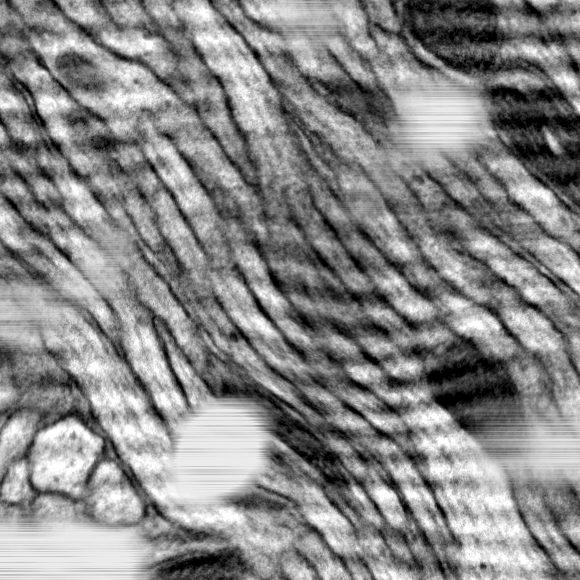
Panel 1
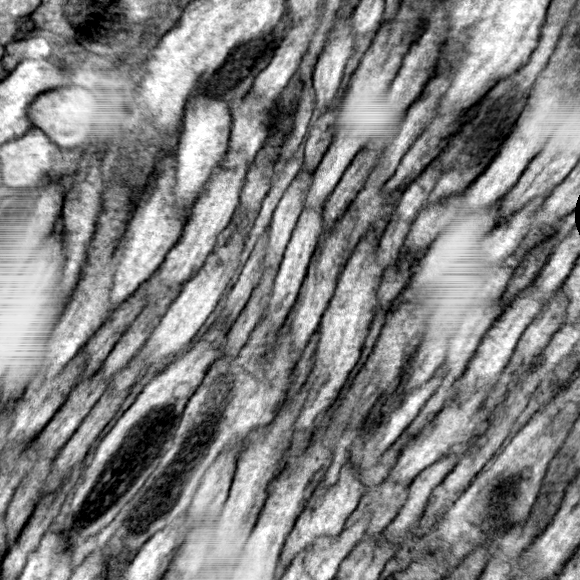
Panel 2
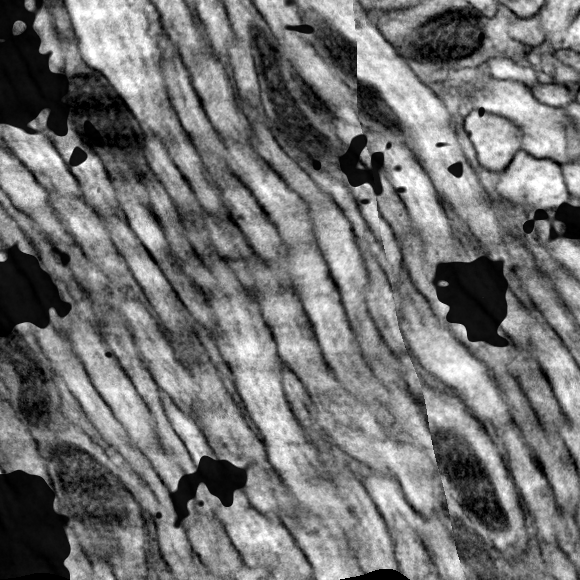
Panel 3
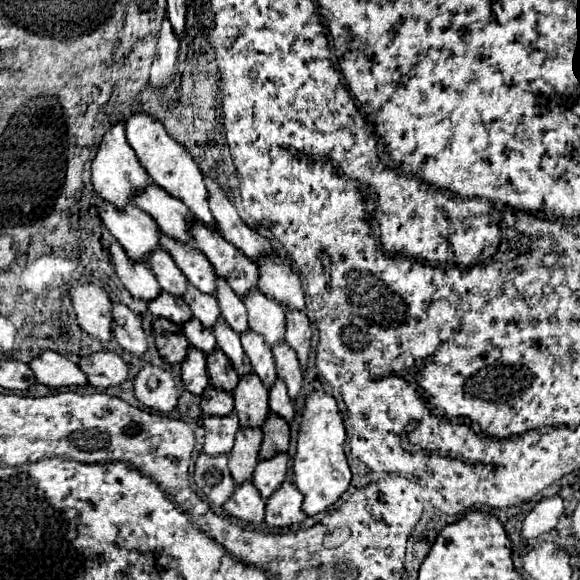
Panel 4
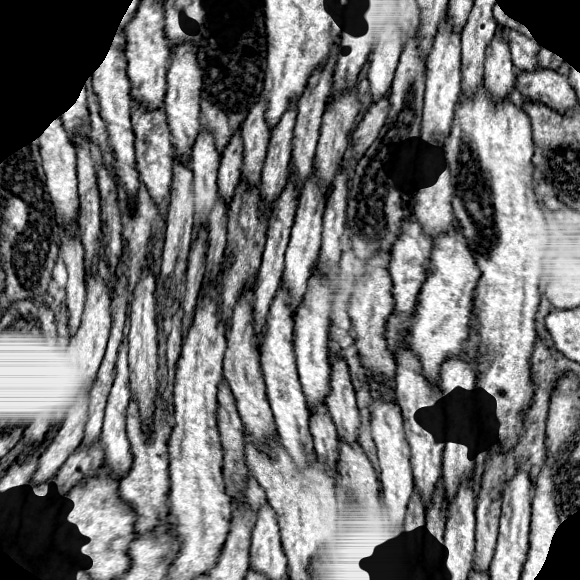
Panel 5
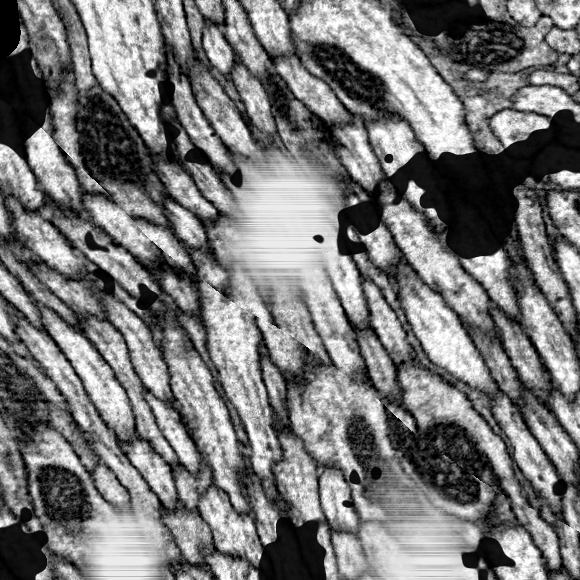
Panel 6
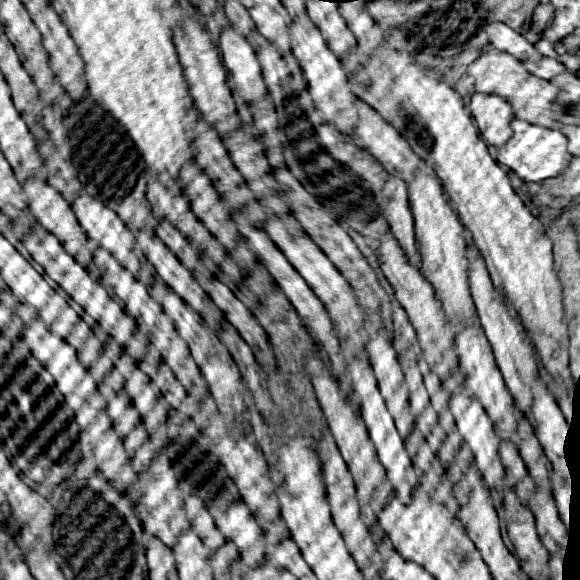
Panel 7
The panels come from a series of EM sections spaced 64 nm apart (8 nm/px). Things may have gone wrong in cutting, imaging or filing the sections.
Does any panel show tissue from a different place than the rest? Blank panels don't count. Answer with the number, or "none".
4

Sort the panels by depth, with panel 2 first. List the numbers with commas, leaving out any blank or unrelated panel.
2, 6, 3, 5, 1, 7

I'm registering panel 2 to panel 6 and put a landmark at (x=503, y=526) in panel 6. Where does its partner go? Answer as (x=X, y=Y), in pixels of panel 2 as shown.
(x=50, y=553)

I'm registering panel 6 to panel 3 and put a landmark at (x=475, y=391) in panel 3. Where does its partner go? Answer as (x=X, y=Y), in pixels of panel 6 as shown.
(x=477, y=384)

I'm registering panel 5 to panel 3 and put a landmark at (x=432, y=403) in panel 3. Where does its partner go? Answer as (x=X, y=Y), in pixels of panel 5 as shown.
(x=353, y=445)

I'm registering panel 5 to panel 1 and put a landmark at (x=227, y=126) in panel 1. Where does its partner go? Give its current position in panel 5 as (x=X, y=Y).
(x=231, y=445)

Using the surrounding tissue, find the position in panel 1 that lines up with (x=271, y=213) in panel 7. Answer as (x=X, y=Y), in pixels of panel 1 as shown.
(x=276, y=351)

